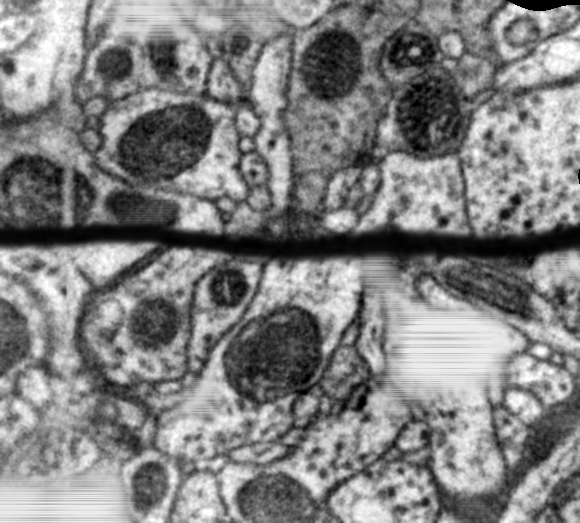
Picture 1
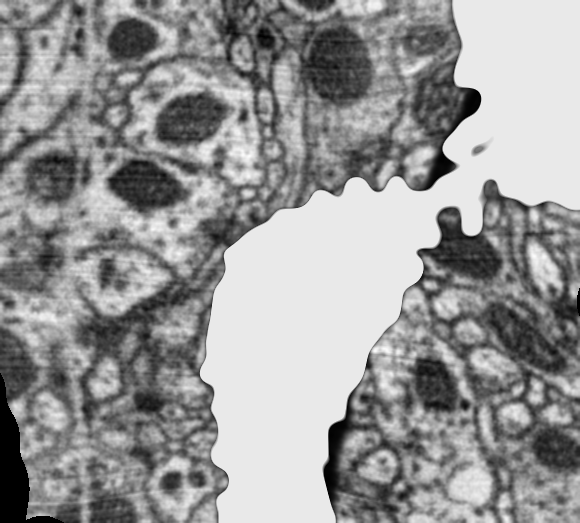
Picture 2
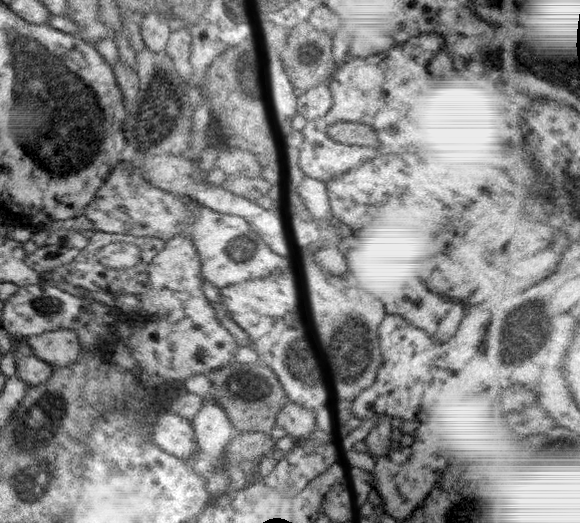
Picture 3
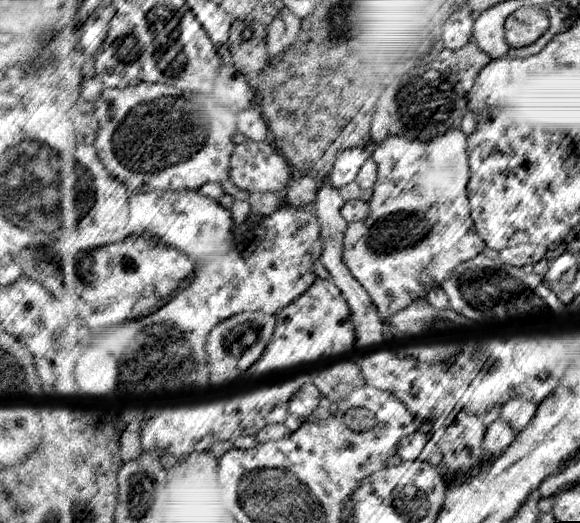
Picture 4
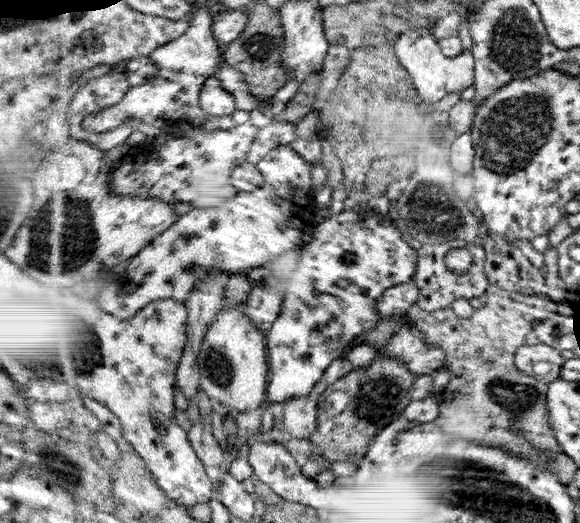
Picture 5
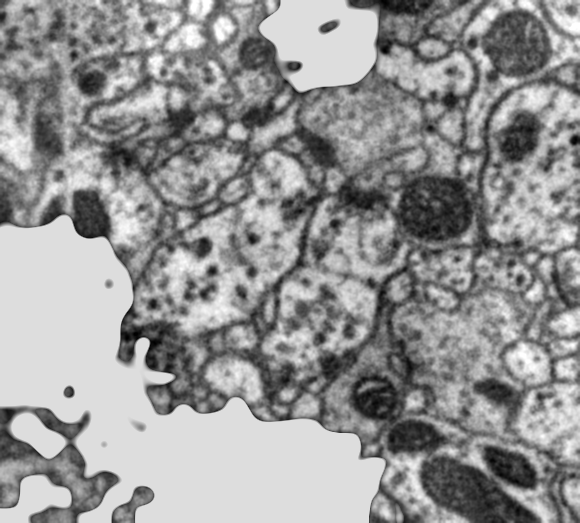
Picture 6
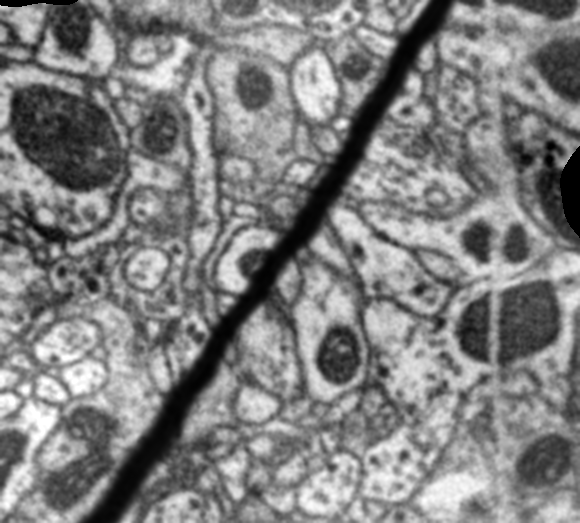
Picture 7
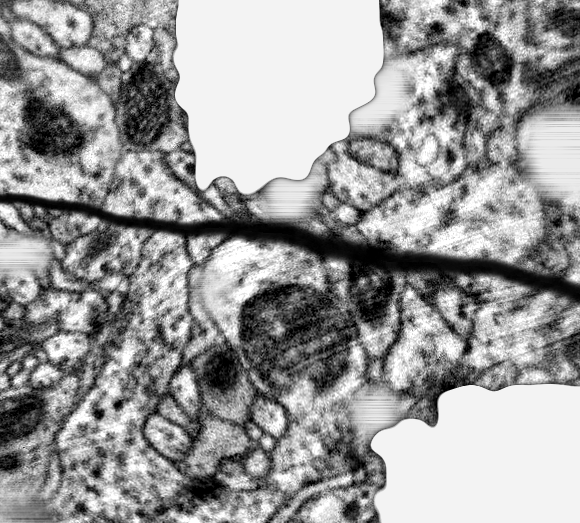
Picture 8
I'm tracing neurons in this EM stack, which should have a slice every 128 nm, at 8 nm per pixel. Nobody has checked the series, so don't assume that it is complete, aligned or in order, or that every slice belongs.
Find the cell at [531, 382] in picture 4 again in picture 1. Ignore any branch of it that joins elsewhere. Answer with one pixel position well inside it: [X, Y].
[552, 384]

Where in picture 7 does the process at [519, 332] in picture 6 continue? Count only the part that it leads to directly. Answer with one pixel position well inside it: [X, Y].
[109, 445]

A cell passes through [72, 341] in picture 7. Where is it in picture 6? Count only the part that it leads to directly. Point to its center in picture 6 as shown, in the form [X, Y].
[573, 322]

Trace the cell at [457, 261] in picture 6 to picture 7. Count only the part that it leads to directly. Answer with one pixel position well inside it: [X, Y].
[167, 302]

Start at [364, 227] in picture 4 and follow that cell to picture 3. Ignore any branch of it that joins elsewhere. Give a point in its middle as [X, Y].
[232, 253]

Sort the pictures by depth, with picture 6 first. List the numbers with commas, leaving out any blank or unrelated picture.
6, 5, 7, 3, 8, 2, 1, 4

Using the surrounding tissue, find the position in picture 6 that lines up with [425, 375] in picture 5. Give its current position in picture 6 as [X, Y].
[414, 376]

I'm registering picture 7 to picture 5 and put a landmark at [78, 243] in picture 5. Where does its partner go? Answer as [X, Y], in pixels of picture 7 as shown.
[476, 234]

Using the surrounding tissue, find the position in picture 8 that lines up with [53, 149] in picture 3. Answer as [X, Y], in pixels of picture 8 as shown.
[59, 159]

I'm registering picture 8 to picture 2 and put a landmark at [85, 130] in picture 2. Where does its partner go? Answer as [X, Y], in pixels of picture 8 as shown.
[502, 165]

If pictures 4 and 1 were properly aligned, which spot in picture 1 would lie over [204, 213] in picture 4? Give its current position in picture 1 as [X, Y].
[202, 220]

